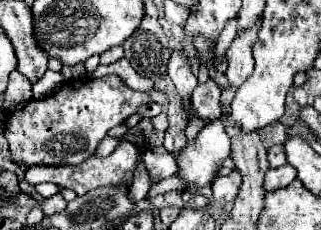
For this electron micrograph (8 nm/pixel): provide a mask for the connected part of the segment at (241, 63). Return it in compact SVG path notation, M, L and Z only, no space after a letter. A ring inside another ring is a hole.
M257 22L255 26L243 30L237 34L237 38L233 40L233 44L227 50L227 60L229 60L229 68L227 68L227 78L229 84L239 88L253 72L253 42L257 38L257 32L261 28L261 22Z

